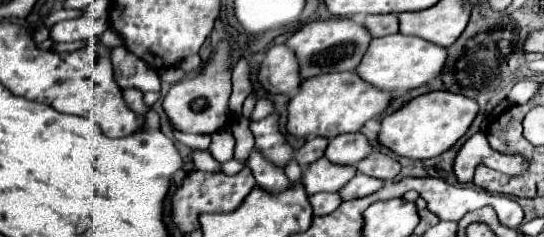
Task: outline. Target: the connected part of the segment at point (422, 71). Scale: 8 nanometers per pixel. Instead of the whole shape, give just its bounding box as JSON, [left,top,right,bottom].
[357,33,447,93]

